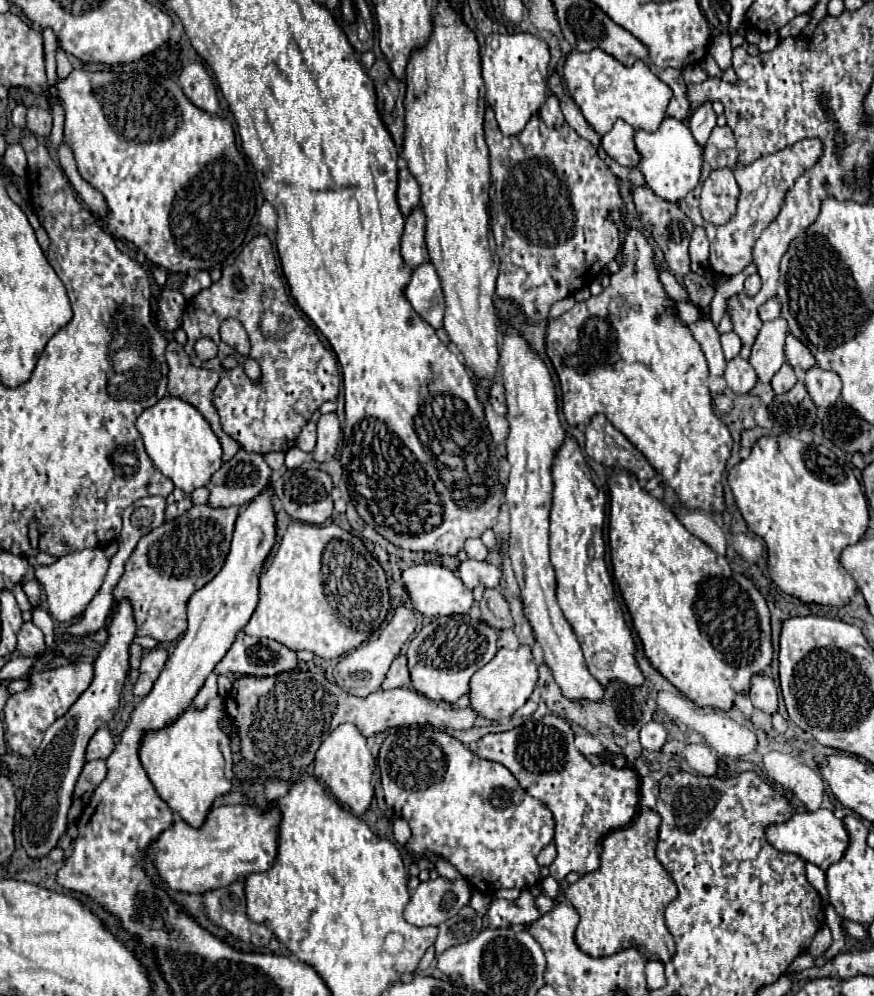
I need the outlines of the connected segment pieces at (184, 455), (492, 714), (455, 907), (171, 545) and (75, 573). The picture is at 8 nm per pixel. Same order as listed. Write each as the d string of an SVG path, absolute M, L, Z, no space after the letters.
M163 397L151 409L145 409L137 419L137 431L143 439L145 451L153 465L173 481L175 487L183 489L185 493L195 491L209 483L211 475L221 467L223 451L221 443L211 431L211 425L205 417L189 403L177 397Z
M521 645L515 651L509 649L499 649L497 655L483 665L479 671L473 673L471 681L469 681L469 707L489 719L489 721L499 721L503 717L511 717L519 707L523 707L523 703L529 699L529 695L533 693L535 685L537 685L537 665L533 661L531 649Z
M445 877L429 879L417 887L411 901L405 907L405 919L411 925L427 927L441 925L453 917L471 899L465 879L449 881Z
M193 505L187 513L153 529L137 543L125 565L125 573L115 587L115 605L123 597L133 605L137 637L149 635L161 643L167 643L185 633L187 601L197 589L201 589L221 571L229 553L237 515L239 507L213 509L209 505Z
M83 549L75 553L67 553L57 559L53 565L41 565L35 569L35 575L39 583L45 589L47 597L47 611L55 621L73 621L81 617L91 603L91 599L97 595L97 591L103 585L103 577L107 573L109 559L101 549Z

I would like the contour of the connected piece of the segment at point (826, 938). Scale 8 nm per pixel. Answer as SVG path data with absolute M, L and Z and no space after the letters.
M823 925L823 927L815 933L815 937L813 937L807 953L813 955L813 957L819 957L819 955L823 955L823 953L829 949L829 945L831 945L831 929L829 929L827 925Z

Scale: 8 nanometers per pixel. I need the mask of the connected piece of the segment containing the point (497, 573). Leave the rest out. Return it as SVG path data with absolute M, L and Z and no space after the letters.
M463 561L459 567L459 577L465 583L467 589L475 589L477 585L481 587L499 587L501 581L501 569L487 563L487 561Z

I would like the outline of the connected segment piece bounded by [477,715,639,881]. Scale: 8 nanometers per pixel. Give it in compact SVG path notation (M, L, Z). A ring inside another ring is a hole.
M545 715L539 721L529 721L521 727L515 727L511 731L505 733L489 733L485 737L479 739L479 749L477 755L489 761L497 761L501 765L505 765L515 779L519 781L519 785L531 793L531 797L541 799L555 817L555 845L557 845L557 857L555 861L549 865L549 873L557 879L563 881L567 873L575 871L579 875L591 873L599 869L599 853L597 847L601 843L601 839L619 829L625 827L633 821L635 811L637 811L637 803L639 803L639 775L631 769L631 767L623 767L617 769L609 763L603 765L591 765L573 745L573 729L571 725L557 717L557 715Z

